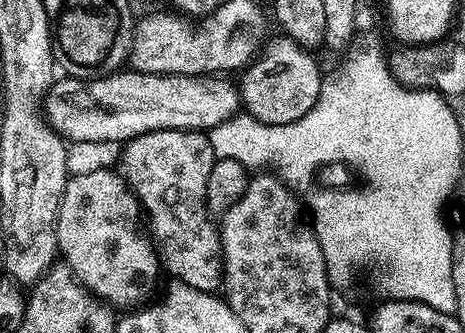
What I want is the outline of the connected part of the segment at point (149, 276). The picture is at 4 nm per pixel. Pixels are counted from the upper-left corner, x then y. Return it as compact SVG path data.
M116 170L75 175L65 184L65 196L61 198L57 214L60 258L68 263L88 291L114 308L129 309L148 300L157 283L159 260L143 230L143 212L137 196Z

